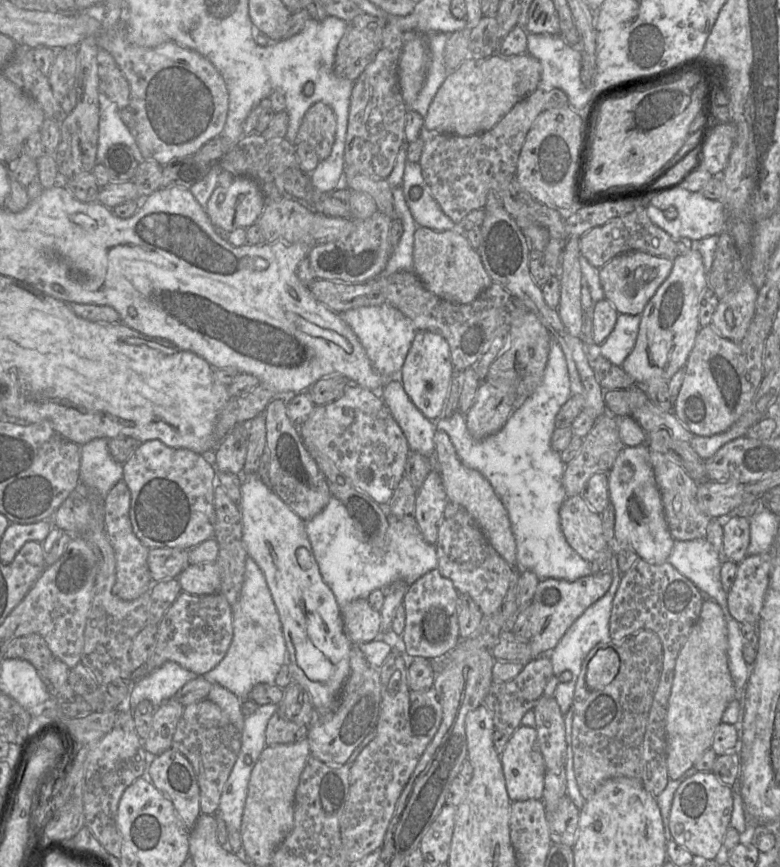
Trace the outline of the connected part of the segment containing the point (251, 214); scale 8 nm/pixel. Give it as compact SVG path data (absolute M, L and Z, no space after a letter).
M235 176L227 187L218 185L205 210L218 230L231 232L257 222L266 199L256 181L248 176Z

